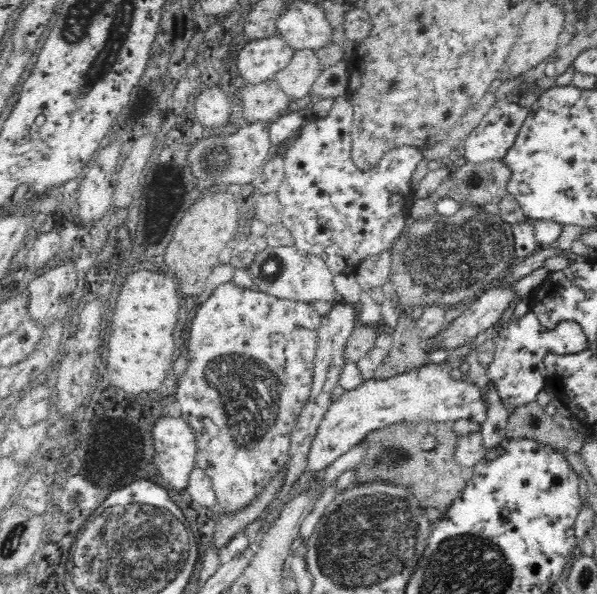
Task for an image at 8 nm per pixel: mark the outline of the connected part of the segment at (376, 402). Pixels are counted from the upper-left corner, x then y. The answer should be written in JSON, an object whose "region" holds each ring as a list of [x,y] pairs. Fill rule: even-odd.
{"region":[[[451,355],[441,364],[429,363],[391,378],[366,380],[357,388],[345,391],[339,400],[332,402],[318,427],[307,454],[307,470],[320,475],[341,454],[362,443],[371,432],[394,423],[415,425],[429,420],[451,425],[460,418],[469,418],[482,424],[487,414],[484,396],[477,384],[471,384],[466,378],[455,380],[451,377],[454,358]]]}

